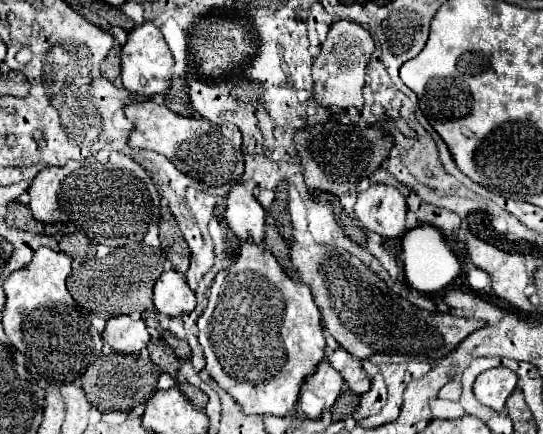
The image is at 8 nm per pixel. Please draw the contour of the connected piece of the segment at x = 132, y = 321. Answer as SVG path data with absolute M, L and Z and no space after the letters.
M114 316L108 320L102 338L122 354L136 354L148 346L150 334L142 318L136 316Z

